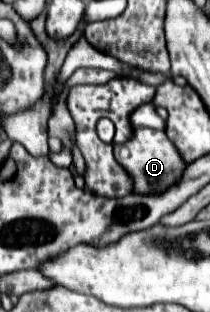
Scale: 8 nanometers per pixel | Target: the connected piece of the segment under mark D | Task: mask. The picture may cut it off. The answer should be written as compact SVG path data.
M137 128L135 136L129 142L117 146L117 162L121 162L121 166L125 166L125 170L129 170L129 174L133 176L133 182L135 182L133 192L137 194L157 194L167 190L181 178L187 166L179 158L175 146L163 134L163 130L153 132L151 128Z

